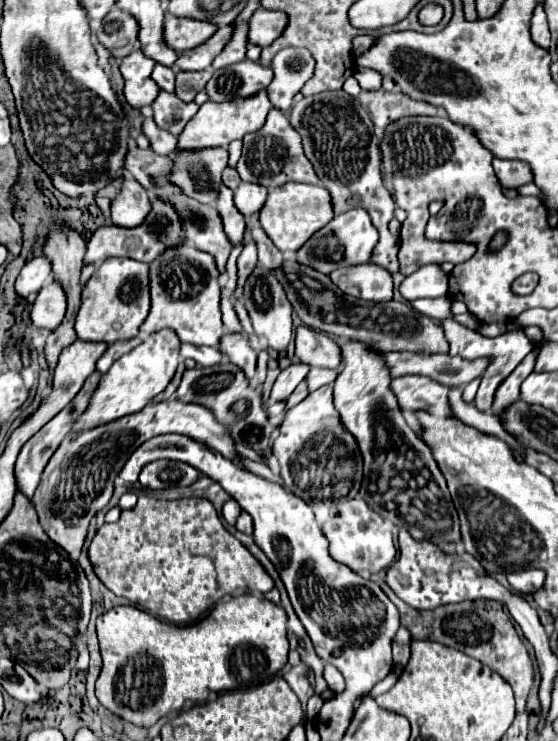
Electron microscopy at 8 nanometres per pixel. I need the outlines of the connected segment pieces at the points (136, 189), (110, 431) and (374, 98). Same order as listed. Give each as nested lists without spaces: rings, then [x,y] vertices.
[[[126,176],[120,194],[112,200],[112,222],[116,226],[138,226],[150,212],[150,198],[146,190],[132,178]]]
[[[178,400],[150,404],[130,418],[110,422],[110,426],[98,426],[98,430],[88,430],[86,434],[74,438],[74,442],[70,442],[70,438],[64,438],[50,458],[42,480],[32,496],[32,502],[36,504],[40,516],[40,524],[50,540],[72,556],[80,554],[88,524],[94,514],[110,502],[114,478],[122,470],[124,462],[140,444],[160,434],[184,434],[220,454],[226,454],[226,458],[230,460],[234,460],[236,456],[232,438],[224,434],[224,426],[216,422],[214,414],[208,408],[198,404],[184,404]]]
[[[360,92],[360,102],[370,110],[376,128],[384,130],[388,124],[404,118],[404,116],[436,116],[438,108],[422,102],[412,100],[408,94],[402,92]]]

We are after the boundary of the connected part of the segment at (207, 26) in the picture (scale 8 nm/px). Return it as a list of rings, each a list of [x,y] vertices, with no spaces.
[[[166,18],[164,22],[164,36],[166,44],[174,48],[178,54],[182,50],[190,50],[202,42],[206,42],[214,32],[218,30],[212,22],[202,20],[190,20],[190,18]]]

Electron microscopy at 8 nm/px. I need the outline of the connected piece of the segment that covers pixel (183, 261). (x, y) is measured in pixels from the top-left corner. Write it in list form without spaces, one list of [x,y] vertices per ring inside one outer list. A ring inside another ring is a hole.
[[[182,242],[176,250],[166,250],[166,254],[158,258],[158,262],[150,264],[150,290],[152,308],[146,322],[140,326],[140,332],[152,334],[170,328],[182,342],[190,342],[194,346],[218,346],[218,340],[224,334],[224,324],[220,314],[218,268],[210,254],[196,250],[186,242]],[[166,290],[182,290],[182,310],[180,302],[176,304],[172,292]]]

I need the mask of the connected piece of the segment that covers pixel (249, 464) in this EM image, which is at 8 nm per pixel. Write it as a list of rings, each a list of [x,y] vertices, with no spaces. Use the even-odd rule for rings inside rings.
[[[240,456],[240,462],[242,462],[250,472],[254,472],[254,474],[258,474],[258,476],[262,476],[262,478],[270,480],[270,482],[278,482],[278,484],[282,484],[282,478],[274,476],[274,474],[272,474],[272,470],[270,470],[266,464],[262,464],[262,462],[254,462],[254,460],[244,458],[244,456]]]

